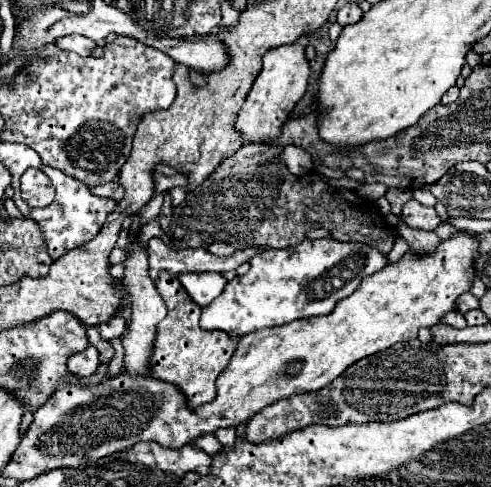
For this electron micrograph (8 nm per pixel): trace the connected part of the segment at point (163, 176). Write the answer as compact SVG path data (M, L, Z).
M165 164L157 166L157 192L167 192L175 186L185 186L185 176L179 172L173 172L171 168L165 168Z

